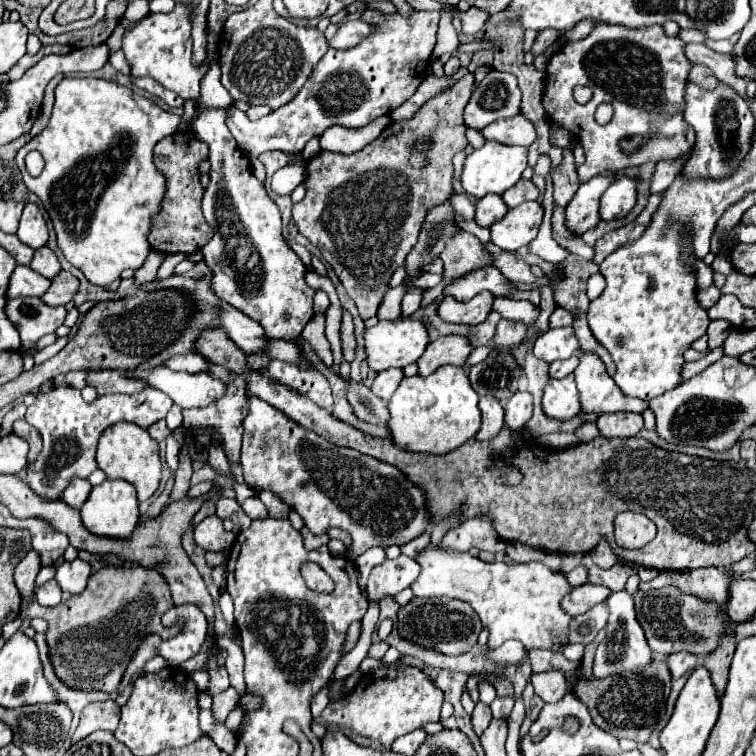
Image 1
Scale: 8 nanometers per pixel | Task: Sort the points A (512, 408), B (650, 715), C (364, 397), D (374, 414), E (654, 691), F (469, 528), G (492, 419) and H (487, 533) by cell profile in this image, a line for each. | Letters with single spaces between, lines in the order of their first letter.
A
B E
C D
F H
G

